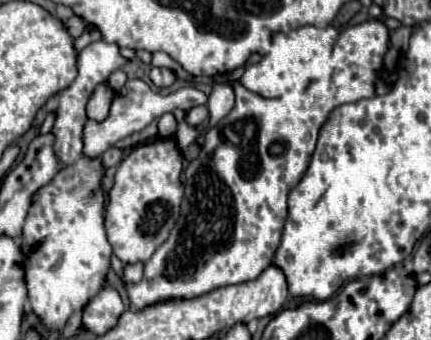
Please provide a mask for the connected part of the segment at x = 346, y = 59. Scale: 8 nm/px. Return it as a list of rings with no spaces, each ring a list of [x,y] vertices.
[[[370,18],[342,30],[332,50],[330,78],[312,82],[304,90],[302,100],[296,104],[284,104],[280,98],[262,98],[254,92],[248,92],[240,84],[242,68],[238,68],[236,74],[226,74],[226,80],[230,80],[236,92],[236,104],[218,126],[206,132],[206,142],[202,144],[200,156],[192,160],[184,170],[186,192],[182,200],[182,212],[170,238],[148,260],[142,280],[136,284],[124,284],[132,310],[142,310],[168,298],[194,298],[220,286],[254,280],[264,268],[272,264],[272,256],[276,254],[280,236],[284,232],[288,192],[300,182],[300,176],[304,176],[324,120],[328,120],[328,114],[342,104],[376,96],[376,80],[380,76],[380,70],[384,68],[388,46],[390,28],[382,20]]]

